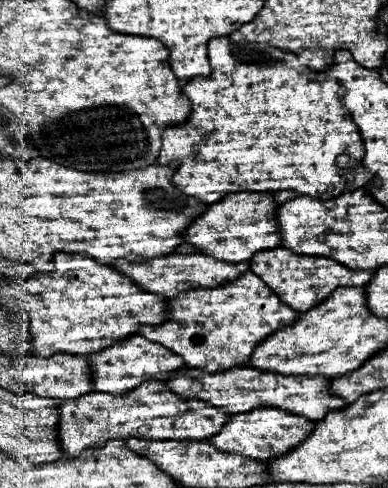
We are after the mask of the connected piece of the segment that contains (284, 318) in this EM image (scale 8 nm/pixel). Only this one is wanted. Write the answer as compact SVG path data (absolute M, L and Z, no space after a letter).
M252 270L218 288L196 288L182 292L172 298L170 304L170 320L162 326L144 326L140 328L140 334L182 356L188 366L210 374L230 370L234 366L248 366L250 356L260 342L276 330L290 326L300 316L288 304L282 304Z

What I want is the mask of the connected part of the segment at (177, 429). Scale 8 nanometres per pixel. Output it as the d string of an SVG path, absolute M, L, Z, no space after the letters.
M146 380L126 396L110 396L90 392L76 400L60 404L58 424L59 444L68 458L80 456L86 448L100 448L114 438L144 438L144 440L210 440L230 420L230 414L214 408L198 398L182 398L164 382Z

